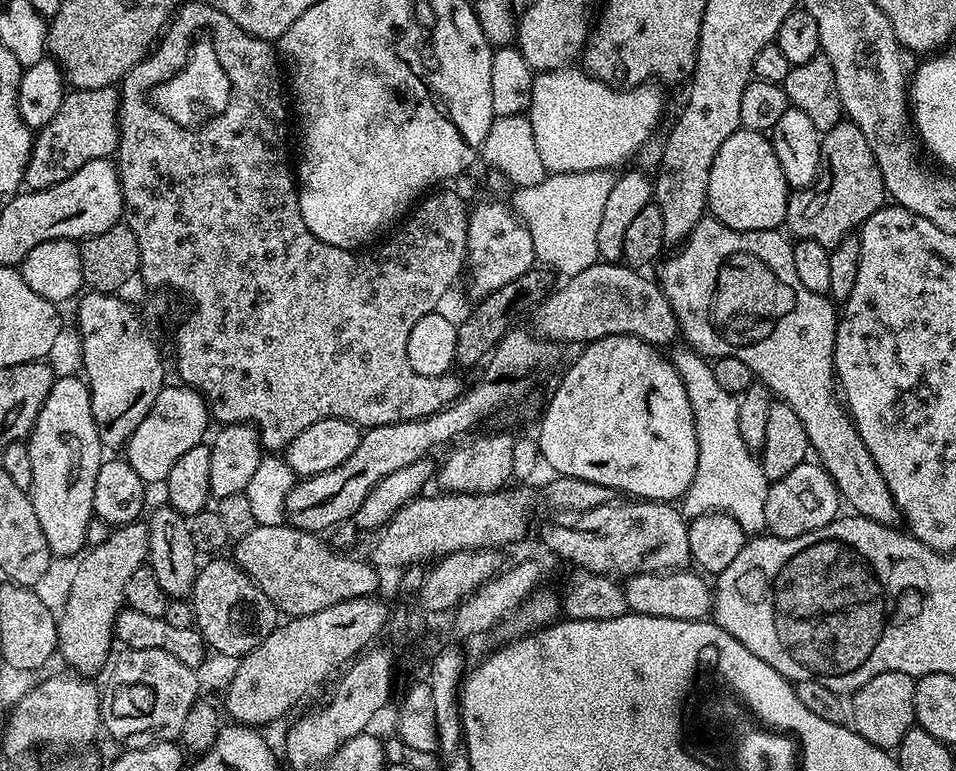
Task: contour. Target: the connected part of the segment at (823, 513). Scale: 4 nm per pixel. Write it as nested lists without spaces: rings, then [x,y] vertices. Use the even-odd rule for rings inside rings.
[[[818,462],[794,466],[786,478],[771,481],[766,498],[765,529],[778,538],[798,538],[810,530],[825,528],[839,517],[842,497],[828,471]]]

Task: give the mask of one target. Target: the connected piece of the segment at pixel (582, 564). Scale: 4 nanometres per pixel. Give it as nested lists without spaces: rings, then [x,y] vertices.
[[[637,499],[620,503],[577,511],[561,524],[544,524],[540,528],[540,540],[554,555],[573,560],[577,569],[613,578],[627,578],[637,572],[680,570],[691,561],[689,521],[679,507]]]

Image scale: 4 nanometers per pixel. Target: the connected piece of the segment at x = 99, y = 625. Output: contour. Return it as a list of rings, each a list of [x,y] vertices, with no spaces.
[[[133,522],[113,527],[108,533],[106,542],[97,548],[89,547],[80,556],[81,566],[75,575],[74,586],[71,587],[70,596],[66,606],[58,615],[56,629],[58,630],[58,656],[64,659],[69,669],[81,674],[93,674],[113,655],[114,629],[116,615],[125,607],[126,586],[130,578],[134,578],[134,570],[142,567],[148,560],[148,525],[144,522]]]

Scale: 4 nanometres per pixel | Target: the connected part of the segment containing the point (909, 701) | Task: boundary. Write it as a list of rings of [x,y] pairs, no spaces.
[[[887,672],[870,678],[866,686],[851,693],[851,727],[862,738],[866,738],[866,742],[874,746],[885,750],[899,748],[902,738],[916,724],[916,707],[914,706],[916,682],[917,677],[901,672]]]

